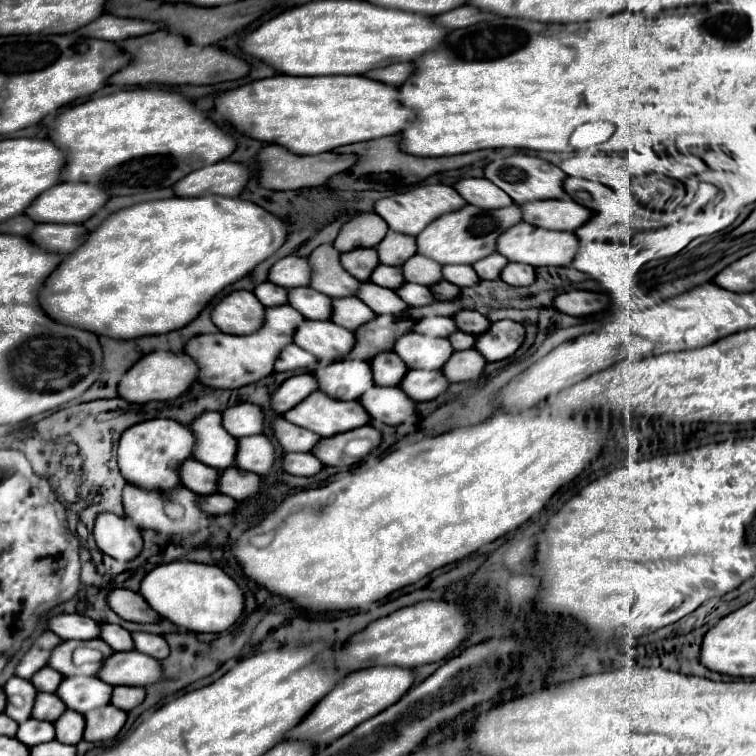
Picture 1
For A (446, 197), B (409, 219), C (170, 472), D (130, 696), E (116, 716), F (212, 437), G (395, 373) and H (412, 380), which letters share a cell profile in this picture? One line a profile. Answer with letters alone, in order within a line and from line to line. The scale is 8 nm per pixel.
A B
C
D
E
F
G
H

